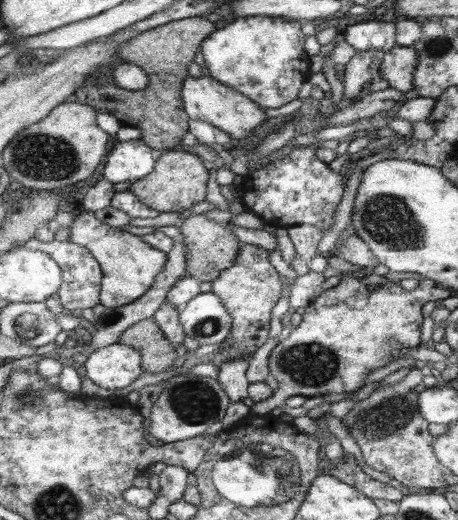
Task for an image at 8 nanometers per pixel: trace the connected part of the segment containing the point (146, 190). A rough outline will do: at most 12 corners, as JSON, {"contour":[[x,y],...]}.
{"contour":[[182,148],[160,153],[129,190],[159,213],[207,198],[209,170]]}

